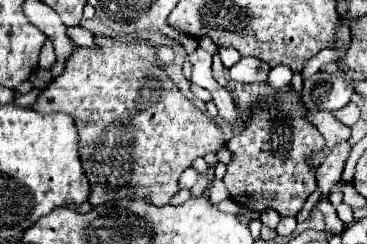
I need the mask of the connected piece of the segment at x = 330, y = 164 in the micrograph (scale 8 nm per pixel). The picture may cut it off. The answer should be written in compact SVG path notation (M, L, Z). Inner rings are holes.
M349 142L335 144L333 150L323 160L323 164L317 168L317 186L321 190L331 190L339 182L343 166L345 166L345 160L349 156L349 150L351 150Z

